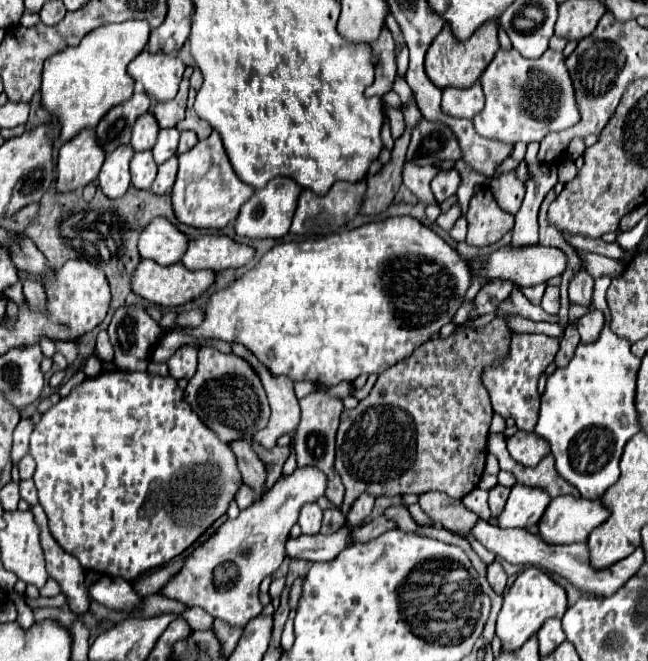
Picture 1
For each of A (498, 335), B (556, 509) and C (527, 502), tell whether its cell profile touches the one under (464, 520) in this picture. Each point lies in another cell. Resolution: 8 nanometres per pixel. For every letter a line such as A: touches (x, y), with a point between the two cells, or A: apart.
A: touches (442, 492)
B: apart
C: apart

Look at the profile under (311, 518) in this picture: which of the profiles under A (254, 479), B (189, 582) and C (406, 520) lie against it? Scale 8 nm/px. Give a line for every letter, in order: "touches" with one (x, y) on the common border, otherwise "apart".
A: apart
B: touches (301, 508)
C: apart

